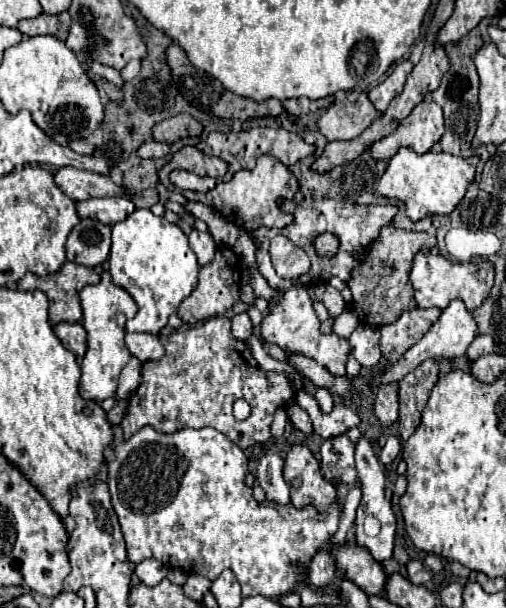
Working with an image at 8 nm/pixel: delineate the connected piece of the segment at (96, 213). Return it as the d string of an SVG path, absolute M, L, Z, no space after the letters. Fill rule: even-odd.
M106 197L106 199L86 199L76 203L76 211L82 219L98 219L104 225L114 225L124 221L136 205L130 197Z

